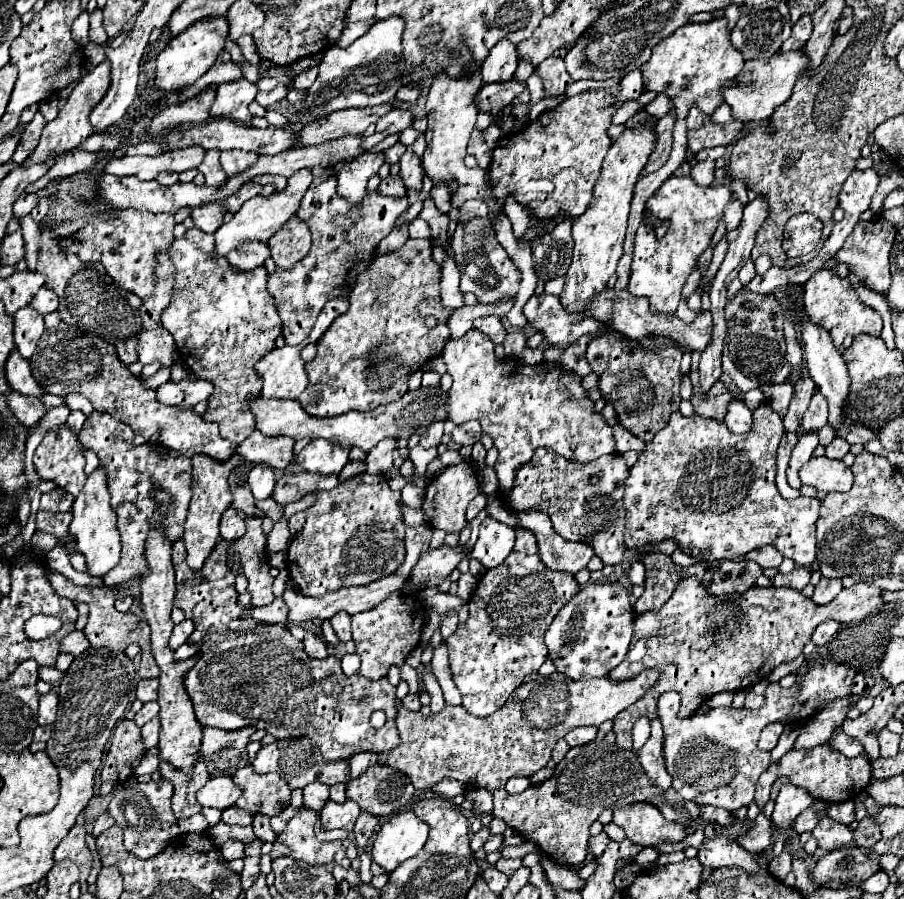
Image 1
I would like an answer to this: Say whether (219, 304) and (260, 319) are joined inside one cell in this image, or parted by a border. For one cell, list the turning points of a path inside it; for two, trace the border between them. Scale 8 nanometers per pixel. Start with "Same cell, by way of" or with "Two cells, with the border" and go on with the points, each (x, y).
Same cell, by way of (240, 311)

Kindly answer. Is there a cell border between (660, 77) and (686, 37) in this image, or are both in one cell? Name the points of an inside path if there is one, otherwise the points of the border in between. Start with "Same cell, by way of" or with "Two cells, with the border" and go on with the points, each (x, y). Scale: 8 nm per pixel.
Same cell, by way of (674, 57)

